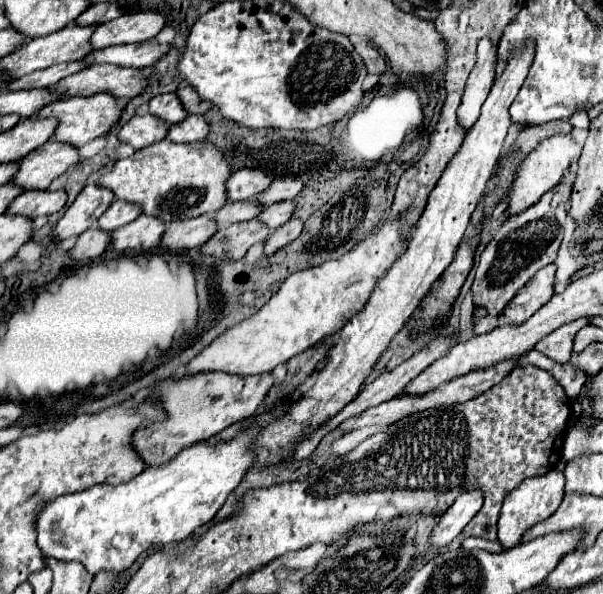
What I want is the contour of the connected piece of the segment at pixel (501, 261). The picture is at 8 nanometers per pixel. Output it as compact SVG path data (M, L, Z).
M565 182L553 186L535 206L531 206L531 210L525 210L523 214L505 220L495 238L483 250L471 290L473 302L485 306L489 316L477 322L475 334L485 334L499 326L499 314L509 304L509 300L533 278L533 274L537 274L537 270L557 260L567 220L567 202L571 196L571 188L573 186Z

